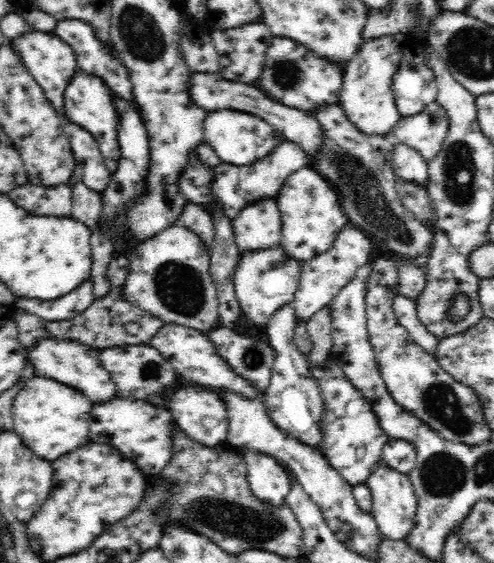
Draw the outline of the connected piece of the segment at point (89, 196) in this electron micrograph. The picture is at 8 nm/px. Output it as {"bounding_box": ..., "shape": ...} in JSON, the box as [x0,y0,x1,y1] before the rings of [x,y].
{"bounding_box":[71,183,103,228],"shape":[[[77,183],[72,186],[72,215],[71,218],[96,228],[103,214],[102,192],[90,190],[85,184]]]}

